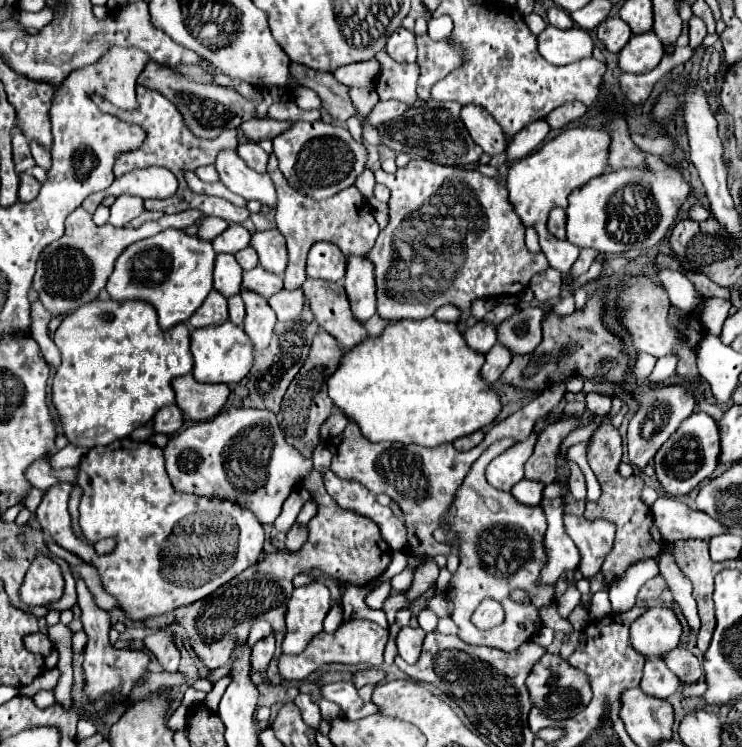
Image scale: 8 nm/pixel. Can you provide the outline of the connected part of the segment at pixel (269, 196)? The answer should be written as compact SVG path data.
M222 149L216 155L214 169L218 179L232 191L242 195L244 199L258 199L268 207L276 207L276 189L272 179L264 173L256 173L244 165L236 149Z

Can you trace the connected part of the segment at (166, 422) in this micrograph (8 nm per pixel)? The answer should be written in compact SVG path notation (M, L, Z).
M168 405L160 413L156 413L156 417L154 417L154 431L156 433L174 435L180 431L182 425L184 425L184 415L176 405Z

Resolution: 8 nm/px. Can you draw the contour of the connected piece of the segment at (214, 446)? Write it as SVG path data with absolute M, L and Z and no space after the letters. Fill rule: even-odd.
M230 407L212 421L196 423L174 435L164 449L164 457L176 491L198 497L234 499L242 507L248 507L264 525L276 521L288 495L312 471L312 459L302 457L286 443L276 415L266 409Z

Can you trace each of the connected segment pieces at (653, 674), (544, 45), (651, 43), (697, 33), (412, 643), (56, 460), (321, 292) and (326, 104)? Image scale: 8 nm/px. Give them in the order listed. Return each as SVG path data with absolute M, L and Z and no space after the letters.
M648 659L644 665L644 677L640 681L640 687L650 697L668 699L678 691L680 679L664 665L664 661Z
M546 27L546 31L538 35L538 49L548 63L574 63L578 59L590 57L594 43L588 31L580 27L564 31L556 27Z
M654 33L632 35L632 39L618 53L618 65L626 73L648 73L664 57L664 47Z
M692 15L688 33L690 33L690 45L692 47L700 47L702 45L702 39L706 37L706 25L704 25L704 21L700 17L694 17Z
M402 627L396 635L396 645L398 645L398 653L400 657L414 665L420 657L422 651L422 641L424 641L426 633L420 627Z
M66 445L62 451L54 453L54 457L50 457L50 465L54 469L64 469L64 467L78 467L80 459L86 455L86 449L74 447L74 445Z
M306 279L302 289L318 325L328 331L342 349L352 349L368 337L364 325L352 315L346 291L340 283Z
M290 63L290 79L298 87L312 89L322 99L322 107L334 119L344 123L350 115L356 113L356 109L350 103L350 97L346 93L346 87L340 85L334 79L334 75L312 71L312 69L308 69L306 65L300 65L300 63Z

